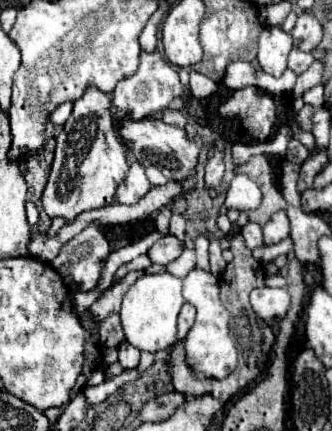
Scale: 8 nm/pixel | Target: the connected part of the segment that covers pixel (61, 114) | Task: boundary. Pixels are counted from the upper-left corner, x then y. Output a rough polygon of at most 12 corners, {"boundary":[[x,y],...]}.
{"boundary":[[63,103],[51,113],[55,125],[65,125],[73,103]]}

